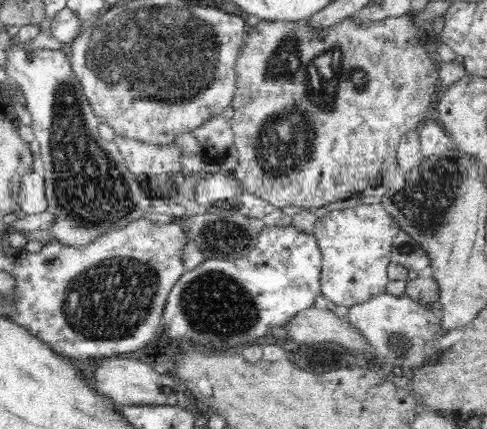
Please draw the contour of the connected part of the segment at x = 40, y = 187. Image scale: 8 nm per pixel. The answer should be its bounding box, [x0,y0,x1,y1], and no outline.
[20,172,48,215]

